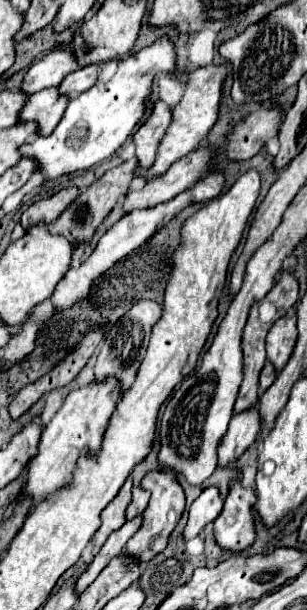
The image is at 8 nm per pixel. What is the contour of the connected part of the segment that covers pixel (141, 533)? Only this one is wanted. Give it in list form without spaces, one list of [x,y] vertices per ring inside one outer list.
[[[150,471],[142,479],[142,487],[152,493],[150,503],[144,511],[144,523],[138,529],[138,533],[128,541],[126,553],[138,555],[142,561],[150,561],[156,553],[160,553],[166,547],[166,541],[174,527],[180,521],[180,515],[184,511],[184,489],[180,487],[174,471]]]

